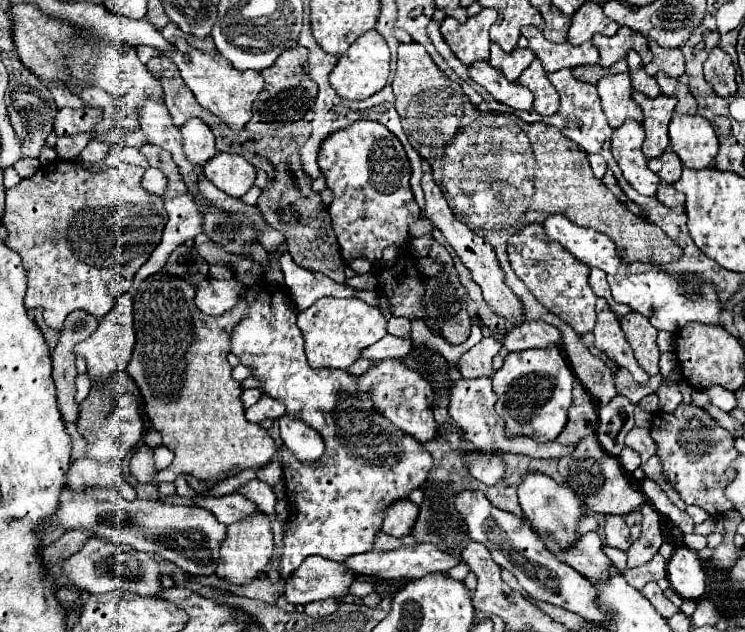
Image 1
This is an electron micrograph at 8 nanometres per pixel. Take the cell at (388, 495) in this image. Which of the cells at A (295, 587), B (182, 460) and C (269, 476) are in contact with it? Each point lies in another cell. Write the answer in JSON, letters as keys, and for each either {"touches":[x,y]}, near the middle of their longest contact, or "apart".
{"A":{"touches":[309,556]},"B":{"touches":[241,318]},"C":{"touches":[282,477]}}

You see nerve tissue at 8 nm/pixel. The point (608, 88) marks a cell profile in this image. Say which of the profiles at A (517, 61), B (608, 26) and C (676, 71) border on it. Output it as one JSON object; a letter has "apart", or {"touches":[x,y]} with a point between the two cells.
{"A":"apart","B":"apart","C":"apart"}

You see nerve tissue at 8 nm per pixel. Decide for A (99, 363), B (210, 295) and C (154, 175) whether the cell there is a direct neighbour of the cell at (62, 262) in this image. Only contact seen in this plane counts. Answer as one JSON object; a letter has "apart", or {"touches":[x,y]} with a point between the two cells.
{"A":{"touches":[113,304]},"B":"apart","C":{"touches":[149,190]}}

